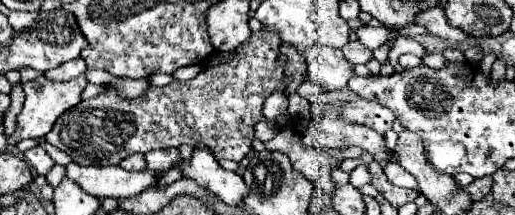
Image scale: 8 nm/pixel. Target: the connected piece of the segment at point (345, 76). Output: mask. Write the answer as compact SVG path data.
M310 46L306 50L308 78L326 86L326 90L344 88L354 76L352 64L342 56L342 50L328 46Z

